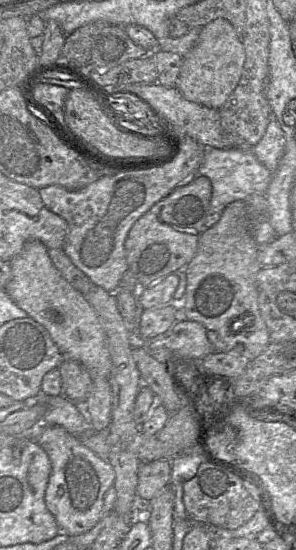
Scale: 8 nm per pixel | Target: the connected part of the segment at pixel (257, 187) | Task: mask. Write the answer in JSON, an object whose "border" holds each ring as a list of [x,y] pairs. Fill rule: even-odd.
{"border":[[[204,147],[204,161],[198,169],[198,175],[207,177],[212,184],[210,211],[222,213],[234,201],[244,201],[254,194],[267,194],[272,172],[255,156],[250,147],[232,147],[218,149]]]}

